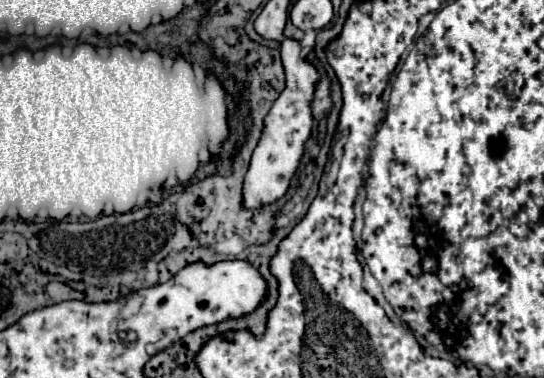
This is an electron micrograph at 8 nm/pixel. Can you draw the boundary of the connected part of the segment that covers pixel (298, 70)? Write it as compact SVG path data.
M289 38L281 40L281 58L287 74L287 88L281 92L281 96L271 106L271 112L263 120L263 132L253 152L253 166L249 166L249 172L245 176L245 186L243 186L245 208L271 204L287 192L291 176L295 174L299 160L303 156L303 146L311 136L311 124L313 124L311 98L319 74L315 72L313 64L299 58L299 52L301 52L301 44L297 40L289 40Z

